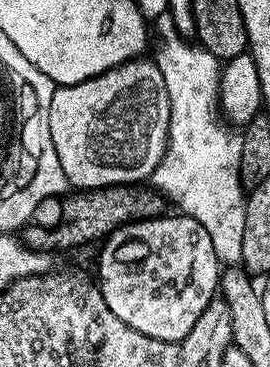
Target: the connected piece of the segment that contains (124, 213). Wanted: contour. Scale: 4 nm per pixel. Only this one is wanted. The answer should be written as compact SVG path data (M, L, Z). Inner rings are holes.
M142 183L133 185L106 185L103 189L74 191L61 198L62 222L55 229L45 229L37 223L30 223L21 230L21 240L32 249L55 251L54 249L74 249L88 241L99 242L110 236L121 225L132 221L145 221L148 217L160 217L167 212L168 201L154 187Z

